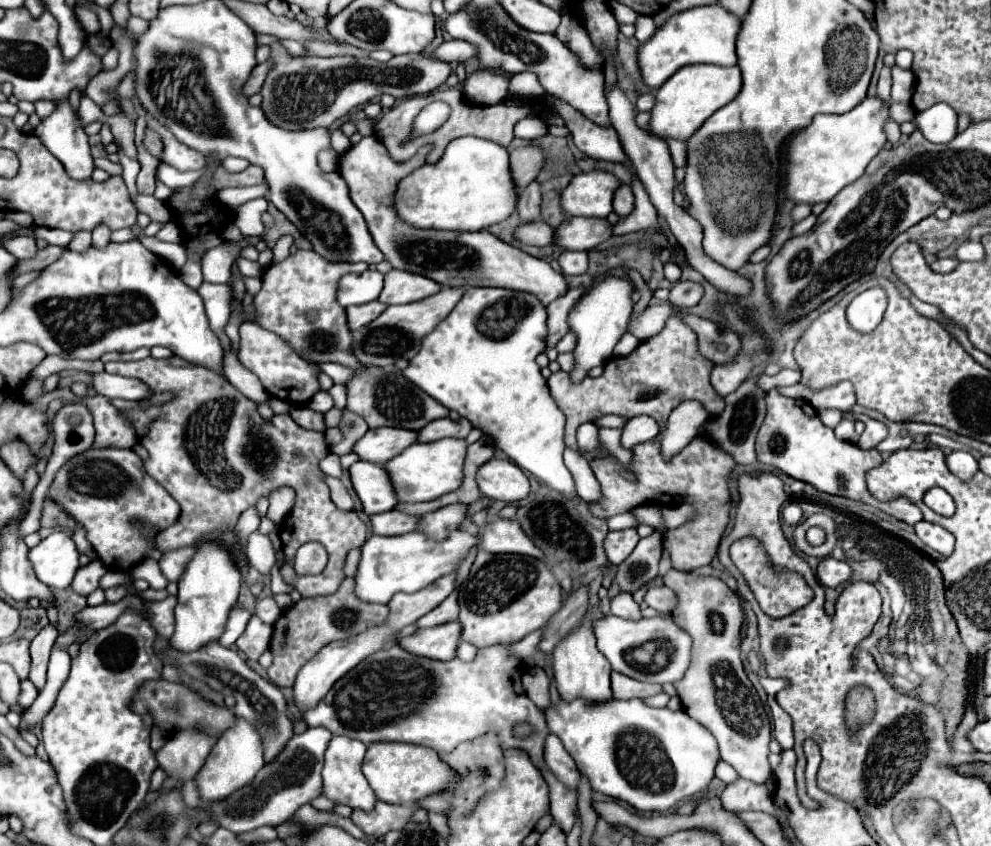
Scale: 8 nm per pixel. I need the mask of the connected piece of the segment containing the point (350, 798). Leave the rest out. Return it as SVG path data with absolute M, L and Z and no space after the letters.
M333 736L325 752L323 766L323 796L333 800L335 804L347 804L351 810L373 810L377 798L369 782L361 772L361 762L365 754L365 744L359 740L351 740L345 736Z

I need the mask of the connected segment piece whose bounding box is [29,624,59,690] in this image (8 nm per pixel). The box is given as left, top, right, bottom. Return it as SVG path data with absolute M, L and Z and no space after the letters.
M47 624L33 640L31 640L31 674L29 680L41 690L45 686L45 672L49 664L49 654L59 636L59 630L53 624Z

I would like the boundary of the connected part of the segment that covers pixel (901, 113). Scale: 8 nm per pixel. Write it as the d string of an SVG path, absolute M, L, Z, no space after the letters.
M891 104L891 118L897 122L897 124L903 124L903 122L911 122L915 118L915 110L911 106L901 106L901 104Z

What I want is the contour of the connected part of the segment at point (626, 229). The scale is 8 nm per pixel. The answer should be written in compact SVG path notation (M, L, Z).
M631 170L631 176L633 176L631 188L635 194L635 210L633 214L629 214L627 218L621 218L621 222L613 226L613 234L619 236L619 234L629 234L629 232L639 232L639 230L655 230L661 233L662 229L657 222L655 206L649 202L649 196L633 170Z

